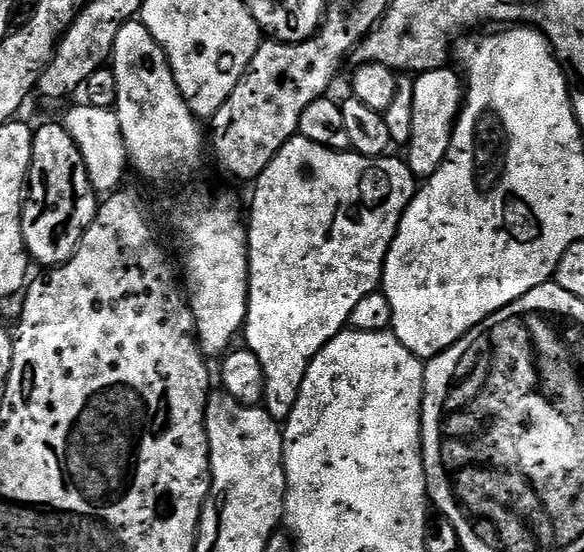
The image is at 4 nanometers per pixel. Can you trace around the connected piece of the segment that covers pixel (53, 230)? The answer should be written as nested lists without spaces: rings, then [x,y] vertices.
[[[59,121],[36,126],[32,135],[32,166],[28,170],[26,197],[20,208],[20,227],[28,257],[40,268],[55,268],[68,262],[86,228],[96,215],[97,191],[88,179],[88,169],[67,128]]]

